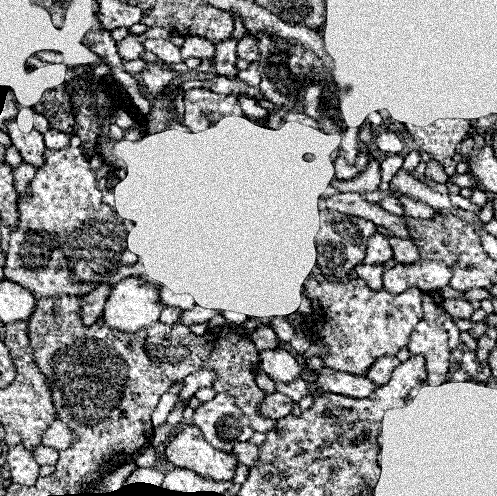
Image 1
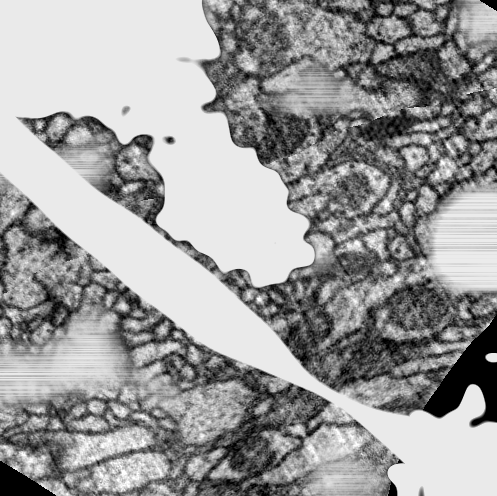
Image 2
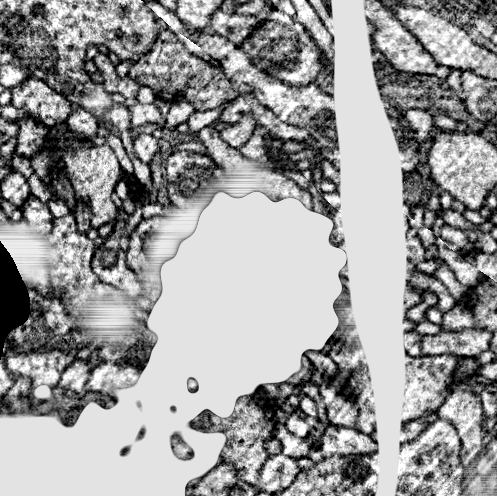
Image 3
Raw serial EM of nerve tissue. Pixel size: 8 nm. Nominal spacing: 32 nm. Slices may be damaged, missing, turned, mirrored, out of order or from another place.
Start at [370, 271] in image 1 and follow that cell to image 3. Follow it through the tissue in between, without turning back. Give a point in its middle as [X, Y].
[412, 340]

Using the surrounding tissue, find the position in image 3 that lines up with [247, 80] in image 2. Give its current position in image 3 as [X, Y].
[140, 310]

